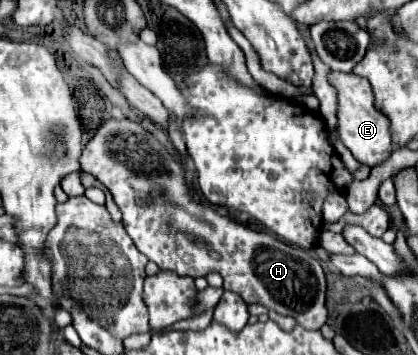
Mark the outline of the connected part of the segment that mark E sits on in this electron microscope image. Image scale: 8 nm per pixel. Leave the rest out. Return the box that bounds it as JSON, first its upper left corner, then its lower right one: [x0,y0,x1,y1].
[328,71,394,167]

